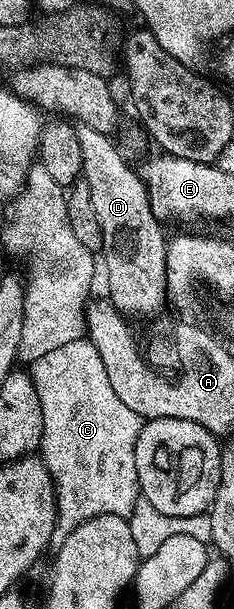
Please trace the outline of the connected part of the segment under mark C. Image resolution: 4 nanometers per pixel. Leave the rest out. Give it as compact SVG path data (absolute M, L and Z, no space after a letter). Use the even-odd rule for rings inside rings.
M75 344L64 348L55 348L52 352L46 353L45 356L40 356L40 360L29 363L28 373L30 379L34 381L36 396L40 396L40 412L44 412L44 432L42 433L40 457L54 481L54 495L58 501L57 533L62 536L71 534L73 530L80 528L80 524L105 514L127 519L133 510L133 505L140 497L138 473L136 472L136 440L142 431L144 419L136 412L132 412L132 408L128 408L120 400L120 396L116 396L116 392L112 392L112 384L108 384L108 372L104 372L104 360L100 360L100 352L96 352L96 348L89 344Z

